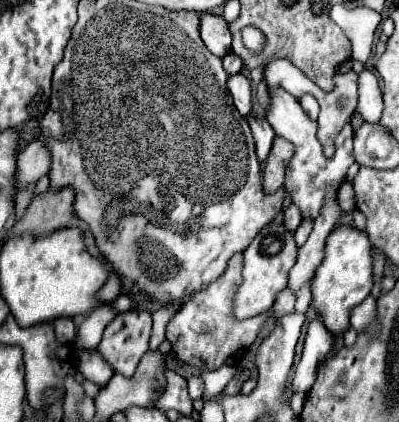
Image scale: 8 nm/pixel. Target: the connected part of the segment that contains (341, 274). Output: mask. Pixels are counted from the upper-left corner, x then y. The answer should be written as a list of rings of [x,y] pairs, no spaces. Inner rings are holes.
[[[338,226],[326,238],[326,256],[318,266],[312,280],[312,304],[324,318],[326,328],[332,334],[340,334],[350,328],[350,312],[358,306],[374,286],[374,256],[368,234],[354,226]]]

